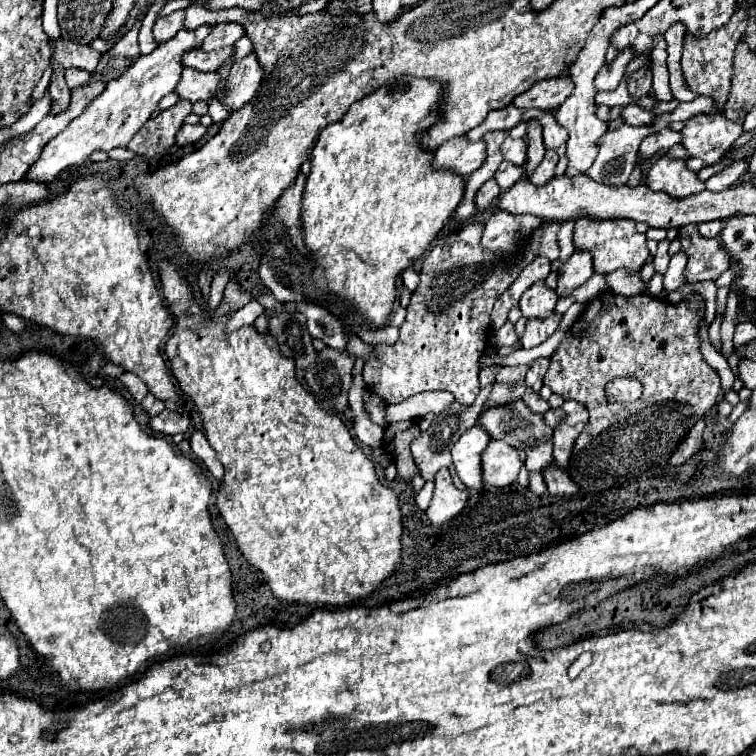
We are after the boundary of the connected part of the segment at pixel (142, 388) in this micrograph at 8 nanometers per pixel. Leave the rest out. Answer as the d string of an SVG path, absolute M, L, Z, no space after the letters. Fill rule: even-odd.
M122 373L122 375L120 375L120 381L122 381L122 385L130 391L130 395L132 395L134 401L140 403L140 401L146 397L148 389L146 389L146 385L144 385L134 373Z

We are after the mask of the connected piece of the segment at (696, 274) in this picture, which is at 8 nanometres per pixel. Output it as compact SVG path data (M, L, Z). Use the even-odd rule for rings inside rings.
M698 225L682 227L682 249L688 253L688 265L684 271L686 283L704 279L718 279L730 267L730 257L722 249L718 239L706 239L698 233Z

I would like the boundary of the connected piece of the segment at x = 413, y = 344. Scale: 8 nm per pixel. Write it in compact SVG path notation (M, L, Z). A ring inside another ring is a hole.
M466 223L458 233L448 235L446 239L442 239L436 247L432 247L432 249L426 253L424 261L422 261L422 271L420 271L420 285L418 285L418 289L412 293L412 301L410 301L410 305L408 305L408 315L406 315L406 319L404 319L404 323L402 323L402 327L400 327L400 337L398 337L398 341L396 341L394 345L378 345L378 347L376 347L376 355L374 355L372 359L368 359L368 363L364 365L364 379L366 379L368 389L374 391L374 393L378 393L386 403L400 403L400 401L404 401L404 399L408 399L408 397L412 397L412 395L416 395L416 393L420 393L420 391L450 391L460 405L468 407L468 405L474 403L474 399L476 399L476 395L478 395L478 389L480 389L480 381L478 381L480 357L486 353L486 347L488 347L492 307L494 307L496 299L500 297L500 293L506 291L506 289L510 287L510 283L518 277L520 269L522 269L524 265L528 265L528 263L538 255L538 245L540 245L540 235L542 235L542 229L540 229L538 235L534 237L534 243L530 243L530 249L526 251L526 257L522 257L520 261L516 261L516 265L514 265L510 271L506 271L506 263L504 263L504 257L502 257L502 255L490 255L486 249L480 247L482 227L484 227L484 225L480 225L480 223Z

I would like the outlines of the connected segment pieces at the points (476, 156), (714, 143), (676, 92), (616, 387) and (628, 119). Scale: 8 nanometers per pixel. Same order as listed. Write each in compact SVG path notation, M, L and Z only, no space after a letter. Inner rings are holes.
M462 135L438 147L430 165L434 171L454 171L456 175L466 177L482 165L484 151L486 143L482 139L478 143L466 143L466 137Z
M722 113L696 115L694 119L688 119L680 131L680 143L690 157L704 159L706 165L716 165L730 153L738 151L734 147L734 141L744 133L744 119L746 115L738 117L736 121L728 119Z
M680 71L670 73L670 91L672 91L674 101L690 101L696 97L692 91L688 91L688 87L684 83L684 75Z
M614 379L606 385L606 395L610 401L634 401L640 397L640 385L636 379Z
M634 103L626 105L622 109L620 117L628 125L646 125L646 123L650 123L650 119L654 119L654 115L650 111L646 111L646 109L642 109L640 105L634 105Z

